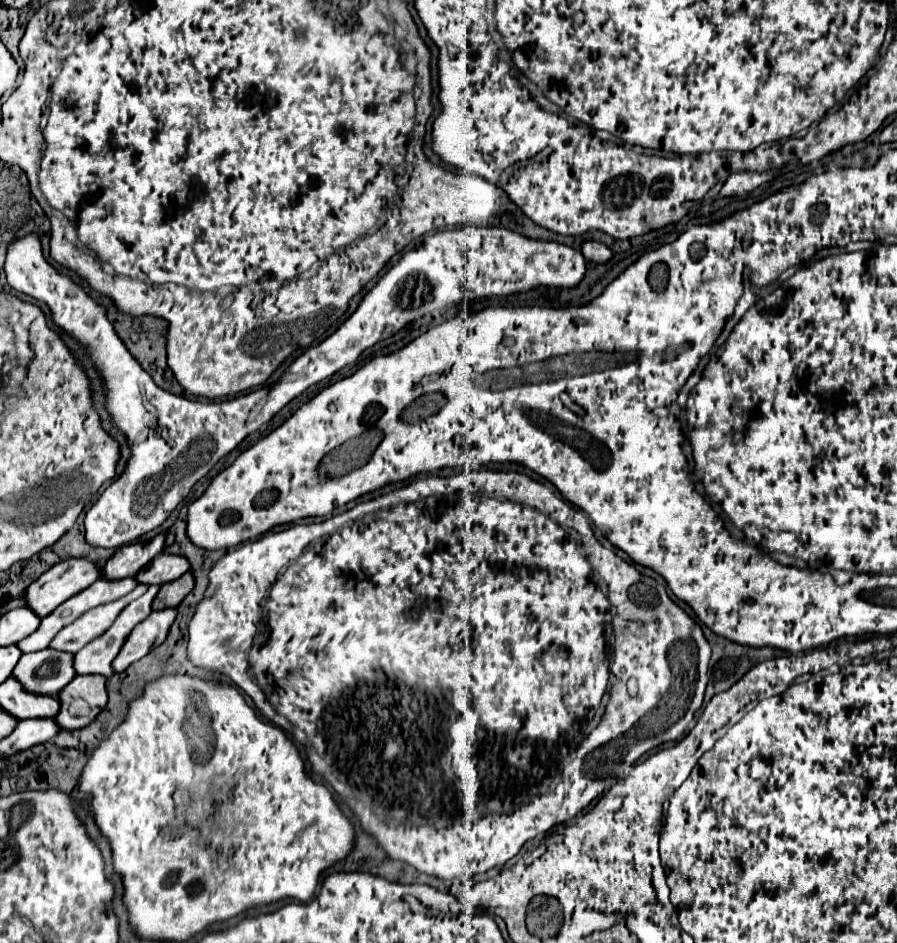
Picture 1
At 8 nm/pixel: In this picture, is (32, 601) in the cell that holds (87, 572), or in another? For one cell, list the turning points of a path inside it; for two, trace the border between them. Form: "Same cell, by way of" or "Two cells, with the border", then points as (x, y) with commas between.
Same cell, by way of (57, 584)

